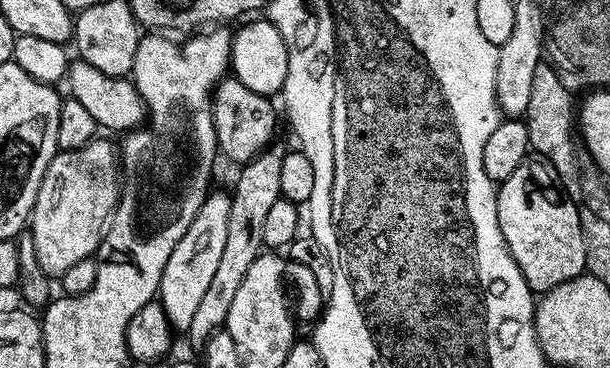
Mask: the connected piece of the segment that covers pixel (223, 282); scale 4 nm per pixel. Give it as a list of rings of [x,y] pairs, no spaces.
[[[269,147],[247,162],[241,168],[244,170],[236,181],[236,190],[231,190],[232,202],[230,203],[230,224],[226,231],[226,248],[222,251],[222,260],[214,271],[210,288],[204,292],[194,320],[190,322],[190,327],[186,330],[186,337],[196,351],[203,350],[207,341],[219,329],[225,328],[230,303],[234,303],[234,294],[238,292],[242,279],[246,279],[246,271],[250,271],[254,259],[258,259],[264,249],[262,226],[266,224],[266,214],[269,213],[270,206],[281,197],[282,159],[285,150],[276,148]]]

